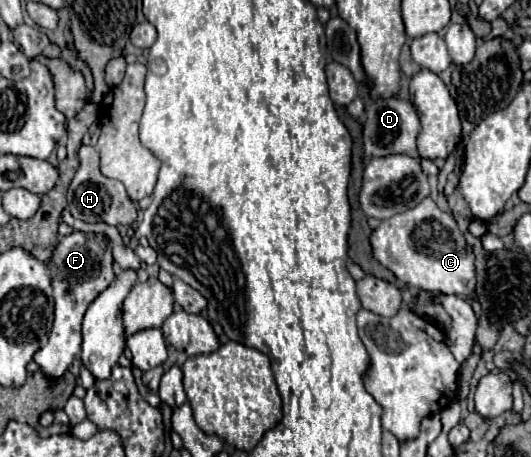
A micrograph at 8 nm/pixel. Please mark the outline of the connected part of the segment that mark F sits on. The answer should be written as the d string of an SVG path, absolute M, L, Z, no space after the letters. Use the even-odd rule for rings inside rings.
M72 232L64 236L54 248L48 262L54 292L54 326L50 330L48 344L34 354L34 362L42 368L44 374L48 374L48 378L60 378L60 374L64 374L72 360L80 354L80 326L84 312L94 302L94 298L114 282L116 276L112 264L112 244L102 234Z

